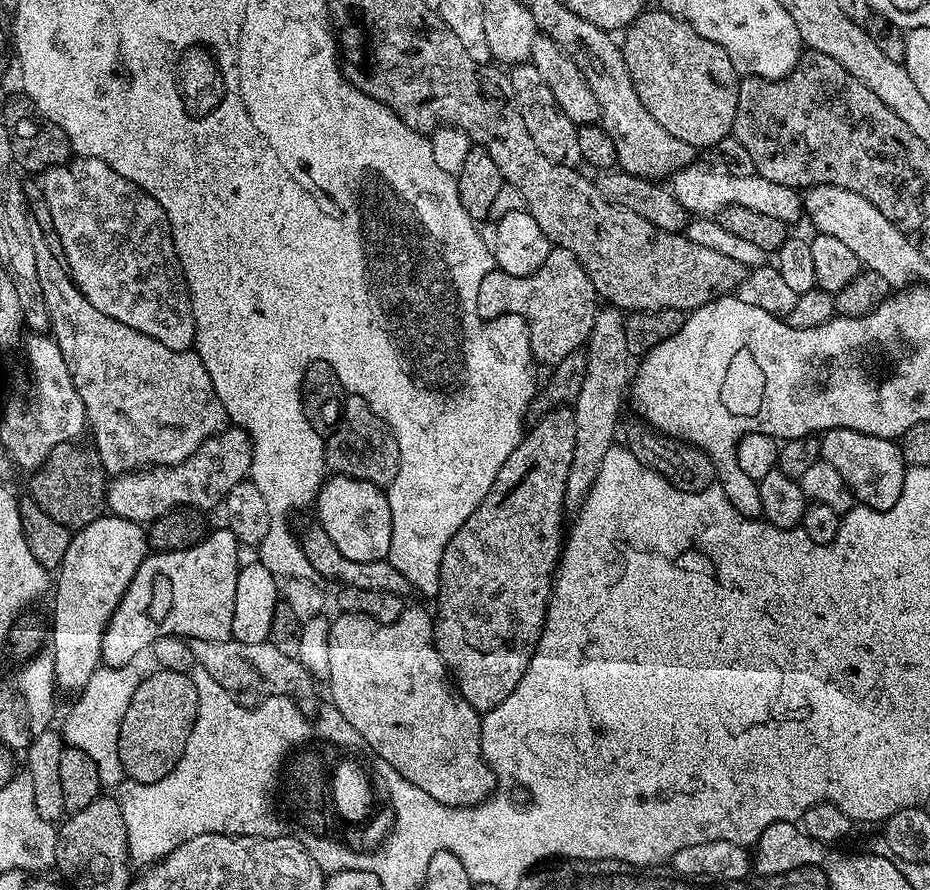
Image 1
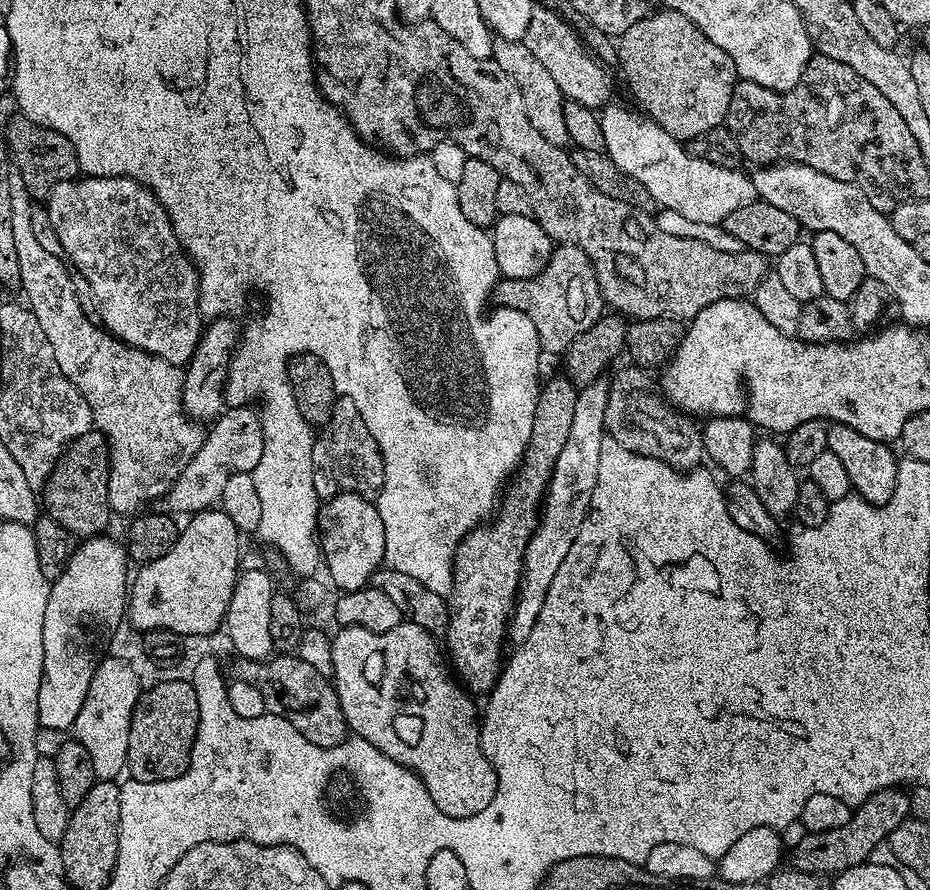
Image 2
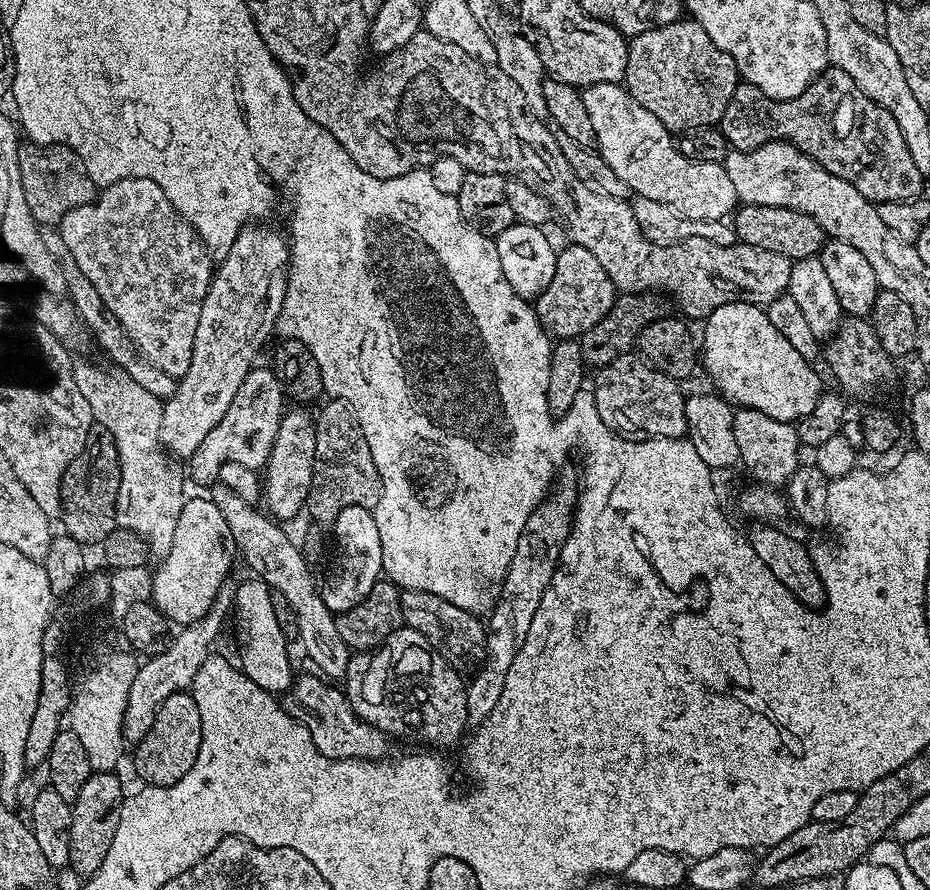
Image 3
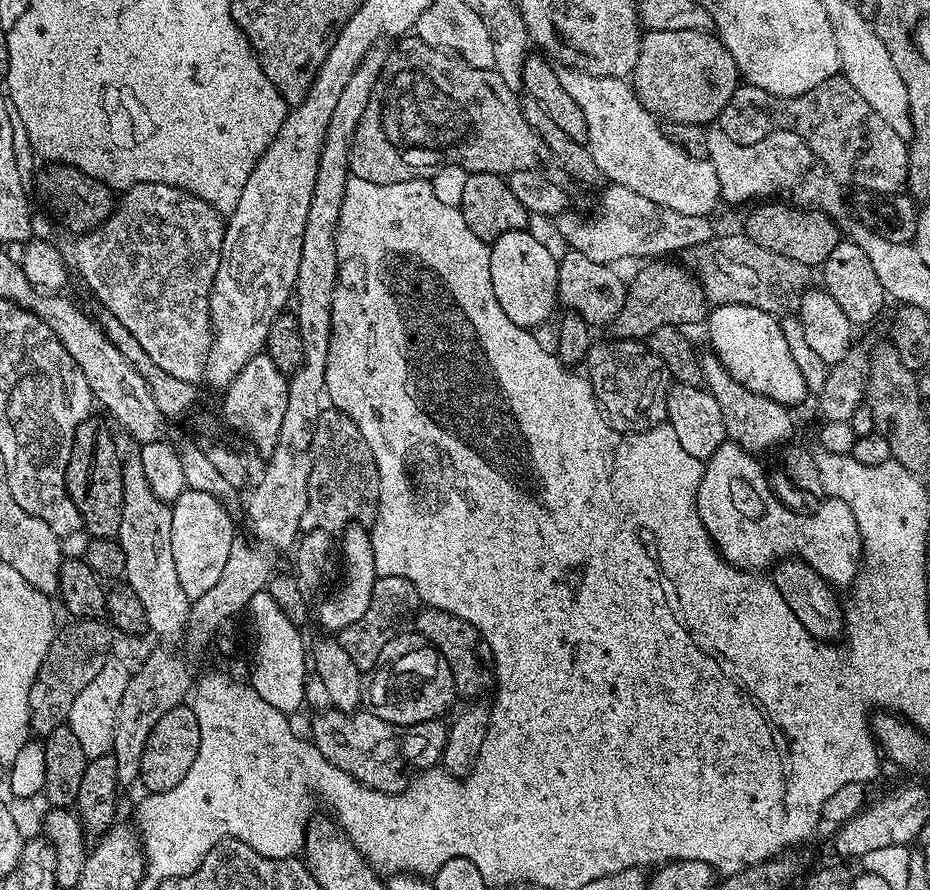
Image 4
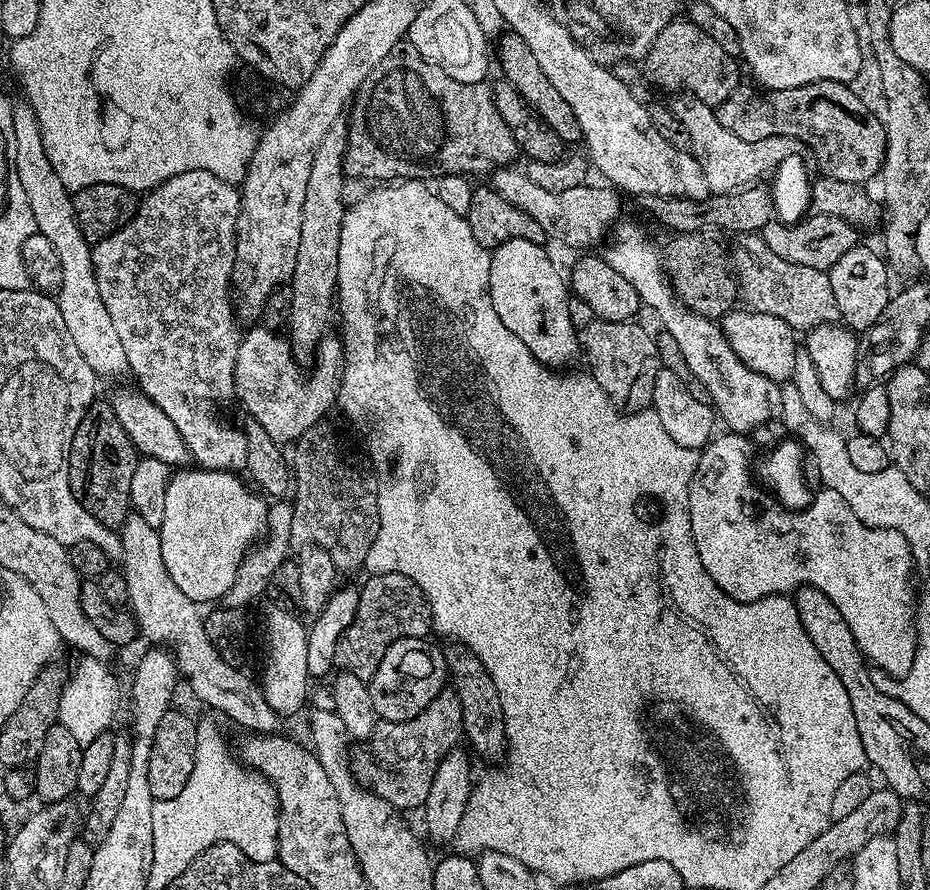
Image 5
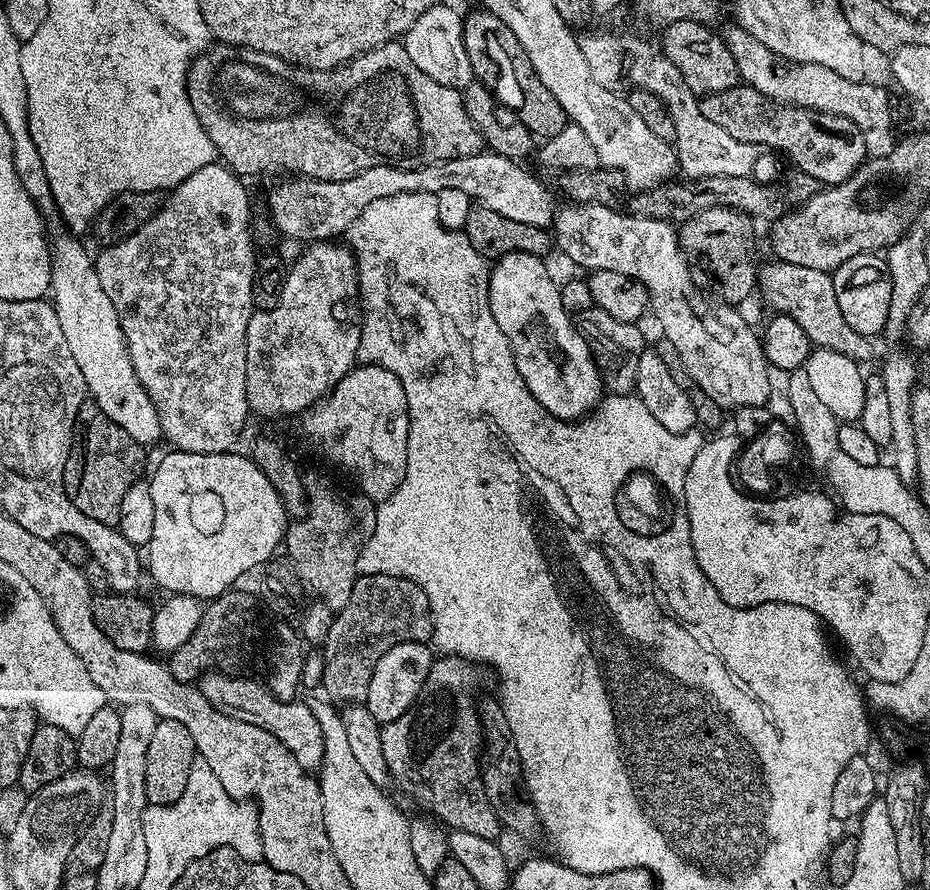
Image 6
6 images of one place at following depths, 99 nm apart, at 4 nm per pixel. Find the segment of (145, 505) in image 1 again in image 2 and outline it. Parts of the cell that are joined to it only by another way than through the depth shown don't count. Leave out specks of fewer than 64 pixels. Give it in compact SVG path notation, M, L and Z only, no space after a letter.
M236 406L225 411L207 429L195 458L184 467L180 477L174 481L172 488L162 498L162 504L169 508L165 509L172 514L177 514L176 512L195 514L211 509L219 501L222 490L226 490L226 481L231 476L239 472L251 473L254 470L262 455L262 446L262 422L260 413L255 407Z

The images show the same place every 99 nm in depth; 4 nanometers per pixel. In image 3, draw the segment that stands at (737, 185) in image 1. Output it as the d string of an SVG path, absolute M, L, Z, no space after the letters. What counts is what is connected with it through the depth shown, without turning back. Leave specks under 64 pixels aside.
M591 84L583 89L582 95L586 102L586 111L590 114L590 123L594 126L595 151L626 182L629 193L642 198L654 198L654 202L662 202L686 218L724 220L733 215L738 201L734 186L730 182L730 174L726 174L723 163L686 158L686 154L680 152L673 133L666 126L662 126L662 122L658 122L658 118L654 118L654 114L650 114L650 110L639 104L628 93L628 89L620 84Z

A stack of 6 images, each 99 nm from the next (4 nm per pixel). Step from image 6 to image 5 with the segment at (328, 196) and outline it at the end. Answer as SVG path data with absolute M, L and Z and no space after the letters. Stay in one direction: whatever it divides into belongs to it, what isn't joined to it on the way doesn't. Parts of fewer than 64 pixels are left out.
M501 166L495 169L490 176L491 187L495 188L498 194L502 194L506 202L518 206L518 210L526 210L526 214L530 214L530 218L534 218L534 222L542 226L545 237L557 236L562 243L569 244L572 248L588 250L591 249L588 248L591 244L596 244L603 238L604 228L611 229L621 219L619 216L622 196L615 187L595 188L592 182L585 182L561 192L542 190L542 186L537 186L530 182L530 178L526 178L523 170L512 167L516 166Z

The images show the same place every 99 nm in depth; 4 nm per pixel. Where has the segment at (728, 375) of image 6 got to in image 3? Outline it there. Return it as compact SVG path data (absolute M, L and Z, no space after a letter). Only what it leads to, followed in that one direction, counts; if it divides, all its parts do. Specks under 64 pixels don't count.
M737 407L734 411L734 439L738 441L738 454L740 464L748 467L751 479L757 484L763 484L769 488L779 489L787 485L788 480L802 463L802 445L796 433L795 423L787 424L778 418L770 418L770 414L762 414L762 410Z

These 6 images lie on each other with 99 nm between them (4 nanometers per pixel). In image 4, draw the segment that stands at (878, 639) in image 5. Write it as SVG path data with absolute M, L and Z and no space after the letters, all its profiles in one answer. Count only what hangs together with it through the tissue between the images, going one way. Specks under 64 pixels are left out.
M725 442L721 448L714 450L714 454L705 463L696 505L708 536L716 545L716 551L724 557L727 564L745 570L768 570L777 562L789 558L805 560L814 570L818 570L826 583L833 586L851 585L862 568L864 542L860 539L858 522L854 522L850 506L846 506L846 502L841 500L828 498L821 503L815 516L796 514L772 491L769 477L766 474L764 477L764 468L756 460L759 459L753 453L734 443Z

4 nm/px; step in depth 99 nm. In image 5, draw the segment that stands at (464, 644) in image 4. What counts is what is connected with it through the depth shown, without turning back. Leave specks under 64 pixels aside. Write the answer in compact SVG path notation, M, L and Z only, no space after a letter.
M461 647L460 652L448 652L446 659L450 673L450 688L460 699L464 715L464 736L472 743L471 751L484 760L505 759L508 750L506 718L502 714L502 698L494 690L494 682L480 661L469 648Z

